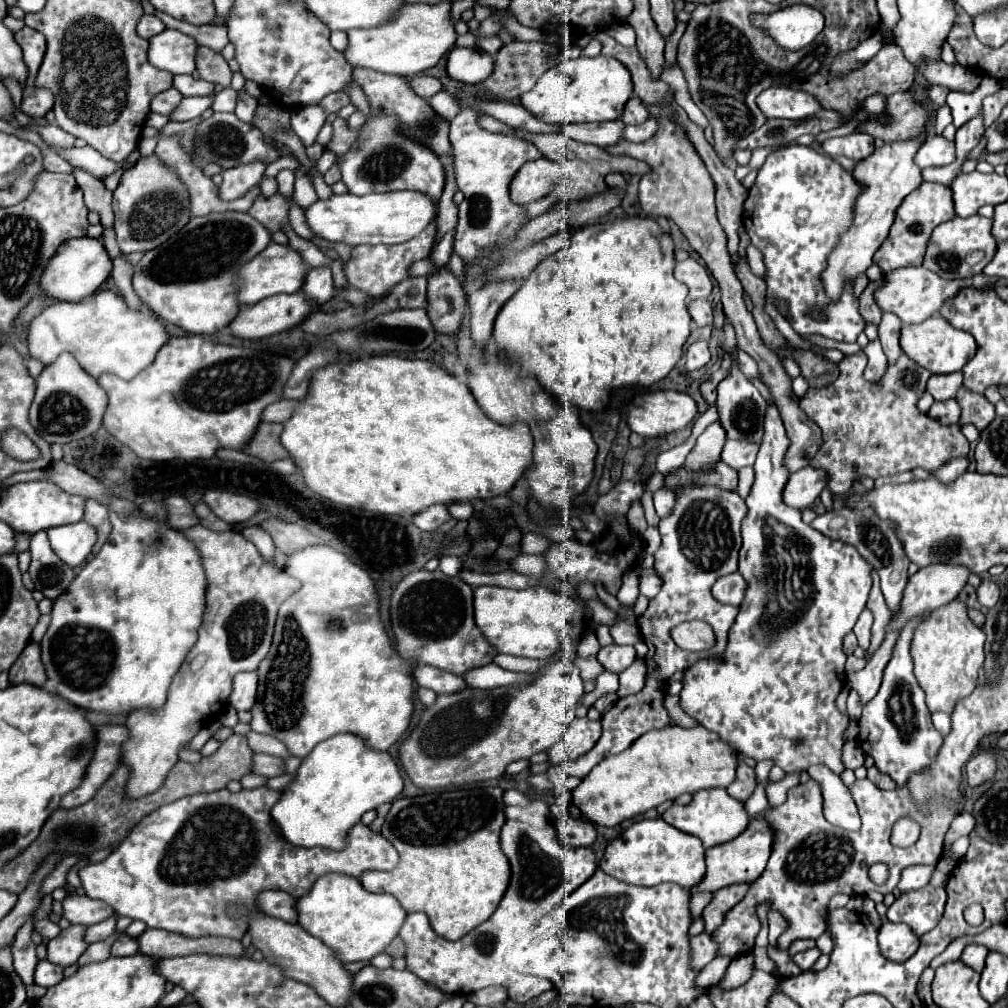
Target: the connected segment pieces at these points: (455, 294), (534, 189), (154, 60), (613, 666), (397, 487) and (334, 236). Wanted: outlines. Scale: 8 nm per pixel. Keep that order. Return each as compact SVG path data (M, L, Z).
M439 269L429 277L427 315L439 333L455 335L465 315L465 295L459 279L447 269Z
M541 157L523 165L509 185L513 203L529 205L555 191L561 181L561 167L553 159Z
M165 29L149 41L149 63L173 75L191 75L195 71L195 39L175 29Z
M609 645L601 647L597 653L599 663L605 667L605 671L621 673L635 661L635 649L633 647L621 647L621 645Z
M377 355L375 359L363 359L363 363L335 363L331 367L325 367L323 371L317 371L315 379L311 381L311 391L303 401L303 407L299 407L299 411L295 411L295 415L285 423L285 429L281 433L281 443L289 451L299 471L303 473L305 483L323 499L331 503L355 507L355 509L377 511L385 515L407 515L407 517L413 517L437 503L451 505L459 501L493 499L497 495L505 495L515 487L515 483L533 465L533 435L527 423L515 421L511 425L501 425L487 419L487 415L479 409L475 397L471 395L469 387L463 381L449 375L445 369L437 367L431 361L399 359L393 355Z
M387 191L387 193L369 193L369 195L333 195L327 201L313 203L307 211L307 225L315 235L321 235L327 241L341 241L347 245L393 245L405 243L417 237L431 221L435 221L439 209L437 203L421 191Z

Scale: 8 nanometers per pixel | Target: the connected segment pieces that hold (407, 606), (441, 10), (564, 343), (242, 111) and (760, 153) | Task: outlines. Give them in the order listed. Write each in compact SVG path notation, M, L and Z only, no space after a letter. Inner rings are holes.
M441 569L413 571L401 579L391 597L391 627L403 657L459 677L465 677L475 667L493 663L499 653L475 625L471 587L461 577L447 577Z
M405 3L397 9L397 15L381 27L347 31L349 47L345 51L345 59L353 67L365 67L411 79L413 75L435 67L439 59L455 45L457 35L449 11L451 3Z
M629 215L629 217L615 217L613 221L607 223L597 223L597 225L587 225L575 231L575 235L571 235L569 245L563 247L561 251L557 251L555 255L549 255L547 259L543 259L533 273L525 279L525 283L521 285L521 289L501 307L497 319L495 319L495 331L493 331L493 343L499 349L499 353L505 353L509 359L517 361L521 365L521 373L523 375L535 375L539 379L539 383L551 393L557 395L557 399L563 405L577 405L583 409L593 409L593 411L601 411L607 405L607 393L615 387L625 387L625 385L651 385L659 379L663 379L679 361L681 353L683 353L683 345L689 337L689 323L691 323L691 315L687 311L685 305L685 297L687 297L687 287L683 283L679 283L673 277L673 269L675 269L675 243L671 239L669 233L665 233L659 223L653 217L647 215Z
M239 91L239 101L237 101L237 109L235 109L235 115L249 123L249 125L255 125L255 111L259 107L259 101L249 97L245 91Z
M778 146L775 147L764 147L764 148L757 148L752 151L752 158L749 164L752 164L752 171L759 170L763 163L765 162L769 153L778 149Z

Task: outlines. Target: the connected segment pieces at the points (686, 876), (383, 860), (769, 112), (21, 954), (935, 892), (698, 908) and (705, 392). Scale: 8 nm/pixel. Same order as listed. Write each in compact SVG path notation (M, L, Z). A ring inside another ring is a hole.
M643 819L623 829L621 835L605 847L601 869L607 875L631 885L659 885L671 881L689 889L705 875L705 849L699 839L681 833L663 819Z
M269 787L257 789L241 789L239 793L231 793L229 789L219 789L213 793L197 793L185 799L177 799L167 803L147 817L143 817L131 831L131 835L101 863L85 865L79 871L83 889L87 897L101 899L109 903L115 913L121 917L131 917L147 923L153 929L167 929L171 933L181 933L187 937L203 937L203 935L219 935L241 939L249 927L247 917L231 919L227 913L229 905L241 905L247 911L259 913L257 893L263 889L285 891L291 897L299 899L311 891L315 879L325 873L345 873L351 877L359 877L367 869L391 871L399 863L399 853L395 847L383 839L381 833L371 831L367 825L357 823L347 833L347 845L341 851L333 849L305 849L289 845L283 835L275 831L275 823L271 819L271 807L281 799L281 791Z
M775 87L763 91L757 99L757 105L767 117L795 119L795 121L809 119L823 109L821 103L811 93L789 87Z
M33 917L27 919L27 923L17 931L15 943L11 947L13 949L13 967L25 985L35 983L33 973L35 973L35 967L39 963L39 959L35 955L35 945L31 941L31 931L33 931Z
M927 885L917 891L901 893L887 911L887 919L893 923L907 923L917 935L931 931L945 907L945 889Z
M695 893L695 895L691 895L691 905L693 905L691 919L693 919L693 921L701 915L701 911L703 911L703 907L705 907L705 903L709 903L709 899L711 899L711 897L713 897L711 893Z
M719 369L719 371L715 371L709 379L705 379L705 381L701 383L701 395L703 395L703 399L707 401L709 407L715 405L715 389L717 389L717 383L719 383L723 377L725 377L725 371Z

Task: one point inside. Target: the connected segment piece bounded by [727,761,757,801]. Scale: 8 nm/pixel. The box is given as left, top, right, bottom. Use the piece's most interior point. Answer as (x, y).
(742, 787)

